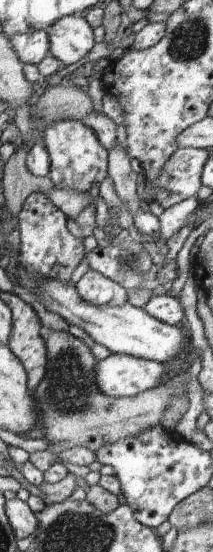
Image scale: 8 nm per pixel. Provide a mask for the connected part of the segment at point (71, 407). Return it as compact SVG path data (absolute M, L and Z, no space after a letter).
M45 331L43 334L47 345L47 372L34 393L40 401L41 422L46 430L43 438L52 442L48 450L58 454L79 446L95 452L119 438L161 426L162 415L170 402L169 387L174 382L160 384L133 397L109 397L98 388L95 374L98 362L92 356L91 348L69 332Z

